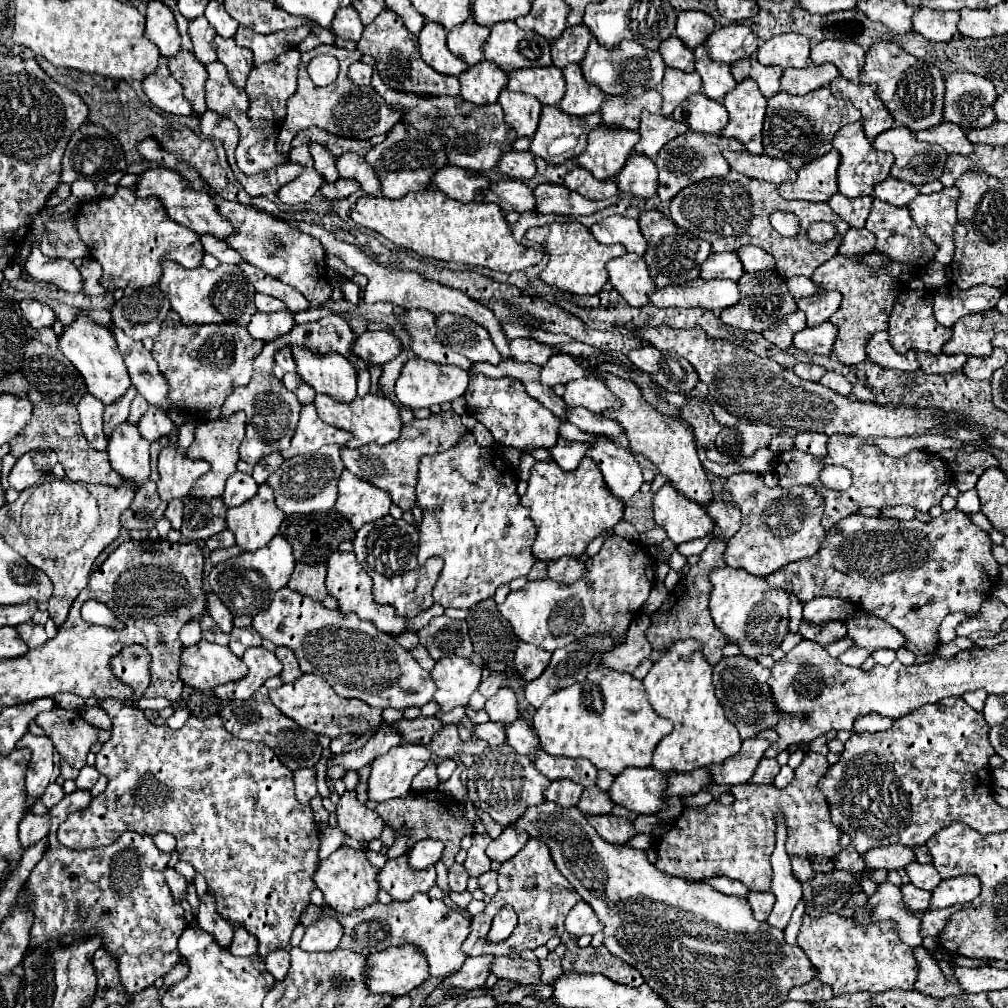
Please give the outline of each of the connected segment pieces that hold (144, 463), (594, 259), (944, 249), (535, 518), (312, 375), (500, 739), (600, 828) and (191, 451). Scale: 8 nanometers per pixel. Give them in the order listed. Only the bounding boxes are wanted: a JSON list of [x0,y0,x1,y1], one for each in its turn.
[[108,424,150,486],[526,222,626,294],[908,186,960,264],[520,456,624,562],[292,346,358,402],[474,722,506,746],[588,814,638,846],[188,412,246,498]]

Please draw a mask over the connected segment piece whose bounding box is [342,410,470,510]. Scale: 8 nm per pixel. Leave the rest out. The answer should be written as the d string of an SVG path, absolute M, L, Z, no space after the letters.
M448 410L436 416L430 416L426 420L414 420L414 422L402 424L400 438L386 446L366 444L354 450L342 448L342 462L358 478L364 478L372 486L380 486L380 490L388 490L396 506L400 506L402 510L410 510L416 504L416 482L418 482L420 458L426 454L436 454L452 448L468 432L470 430L460 422L460 416L454 410Z

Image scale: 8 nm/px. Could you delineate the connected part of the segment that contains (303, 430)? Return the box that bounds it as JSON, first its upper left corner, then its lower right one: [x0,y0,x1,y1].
[280,404,352,458]

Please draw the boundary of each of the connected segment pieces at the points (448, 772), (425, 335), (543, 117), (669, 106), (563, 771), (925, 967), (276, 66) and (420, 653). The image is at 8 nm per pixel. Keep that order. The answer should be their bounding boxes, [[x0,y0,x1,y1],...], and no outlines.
[[438,760,456,782],[404,310,474,370],[530,106,600,164],[660,68,702,116],[536,750,598,788],[914,946,964,998],[246,50,300,122],[410,644,436,672]]

